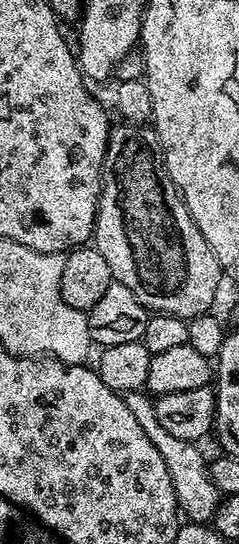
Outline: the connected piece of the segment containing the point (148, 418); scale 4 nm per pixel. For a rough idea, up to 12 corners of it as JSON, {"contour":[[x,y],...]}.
{"contour":[[130,392],[130,412],[157,447],[177,509],[209,523],[222,500],[193,441],[163,429],[155,401]]}

